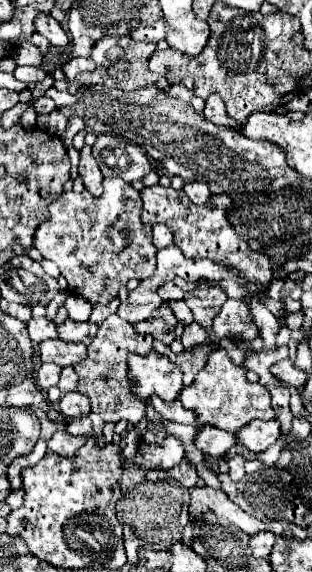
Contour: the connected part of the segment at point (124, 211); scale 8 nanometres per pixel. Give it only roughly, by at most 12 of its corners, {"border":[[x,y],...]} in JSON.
{"border":[[117,177],[99,199],[49,205],[33,245],[69,291],[109,303],[155,273],[141,195]]}

